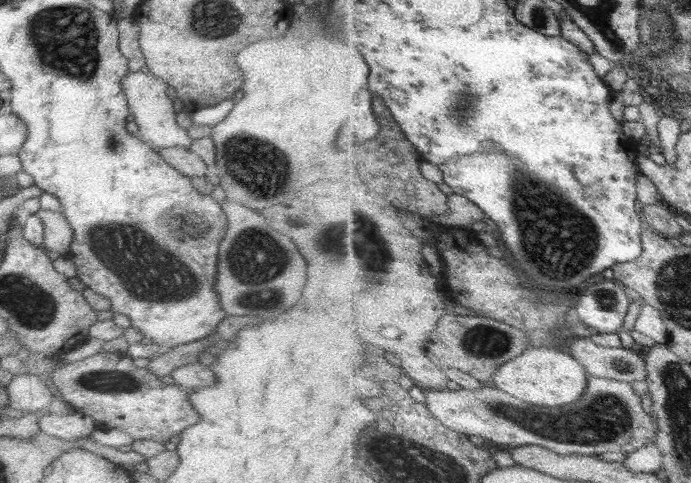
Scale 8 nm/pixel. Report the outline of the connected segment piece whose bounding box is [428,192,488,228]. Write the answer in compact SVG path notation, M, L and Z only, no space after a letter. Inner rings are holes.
M454 192L450 195L452 211L444 217L431 217L433 222L450 227L470 228L476 222L484 222L488 214L468 196L460 196Z

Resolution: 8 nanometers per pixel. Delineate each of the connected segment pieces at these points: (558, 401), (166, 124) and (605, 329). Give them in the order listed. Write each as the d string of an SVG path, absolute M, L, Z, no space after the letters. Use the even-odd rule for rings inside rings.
M529 347L518 358L510 360L498 372L492 386L501 388L524 402L544 407L566 406L578 402L590 385L589 370L574 355L560 349Z
M128 72L122 80L122 89L128 97L128 107L134 123L139 126L140 139L153 148L174 148L174 146L189 148L193 138L190 138L188 131L176 122L172 93L164 80L150 72Z
M613 279L589 287L577 303L579 323L601 334L613 334L626 324L633 300Z

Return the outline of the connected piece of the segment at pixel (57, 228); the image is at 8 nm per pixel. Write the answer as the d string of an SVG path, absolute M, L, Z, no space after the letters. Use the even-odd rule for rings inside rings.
M40 208L35 214L44 227L43 248L53 256L68 255L70 244L74 240L74 231L63 213Z

